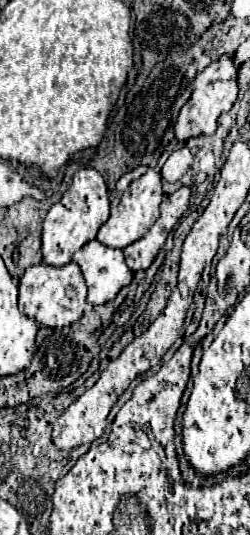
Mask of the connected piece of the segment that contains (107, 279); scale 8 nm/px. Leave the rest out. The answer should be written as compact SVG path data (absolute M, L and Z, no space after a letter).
M98 240L84 244L72 260L82 268L90 304L110 302L120 288L132 282L132 272L124 264L122 250L104 246Z

